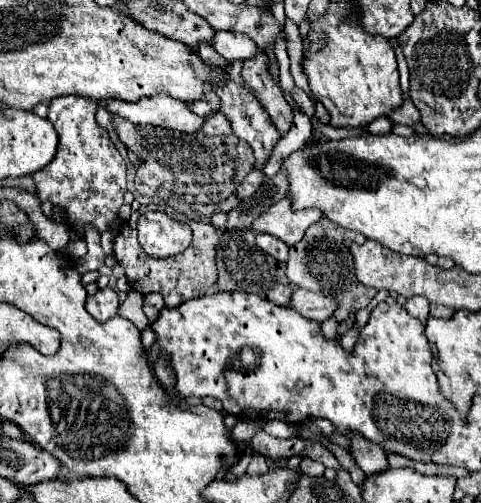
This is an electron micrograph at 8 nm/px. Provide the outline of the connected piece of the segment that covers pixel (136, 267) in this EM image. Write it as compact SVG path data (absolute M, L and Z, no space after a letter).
M134 211L130 215L130 219L122 225L120 233L114 239L114 257L124 267L130 287L134 291L142 293L142 295L148 295L148 293L154 293L154 291L160 293L164 297L164 305L168 309L178 307L180 303L184 303L188 299L196 299L196 297L206 295L216 281L216 241L220 239L222 231L216 229L212 223L186 219L182 215L182 221L188 223L194 231L194 239L192 239L190 247L176 257L154 259L154 257L148 257L144 253L144 249L140 249L140 245L138 245L136 221L138 221L138 211Z

